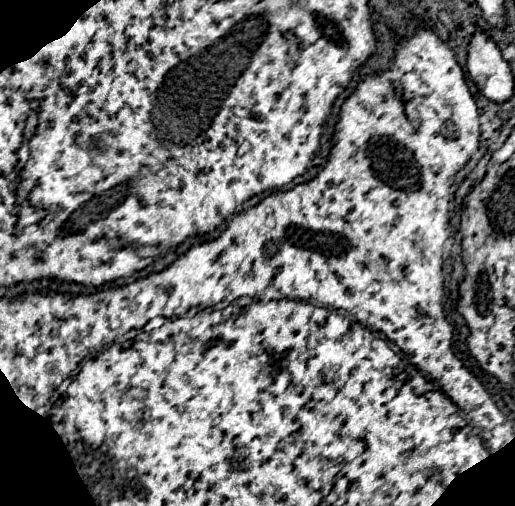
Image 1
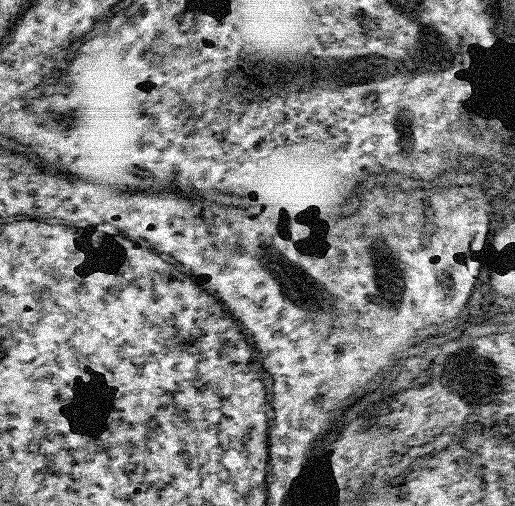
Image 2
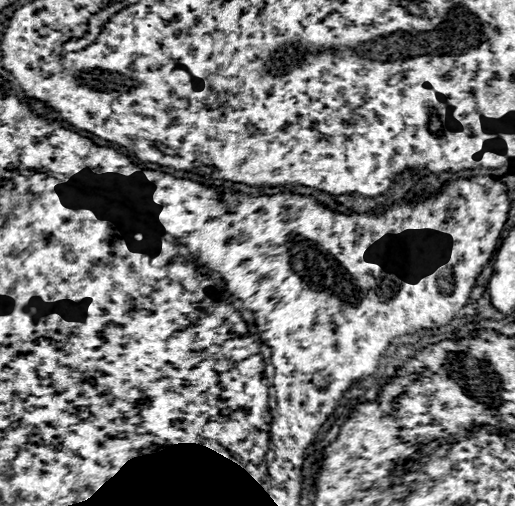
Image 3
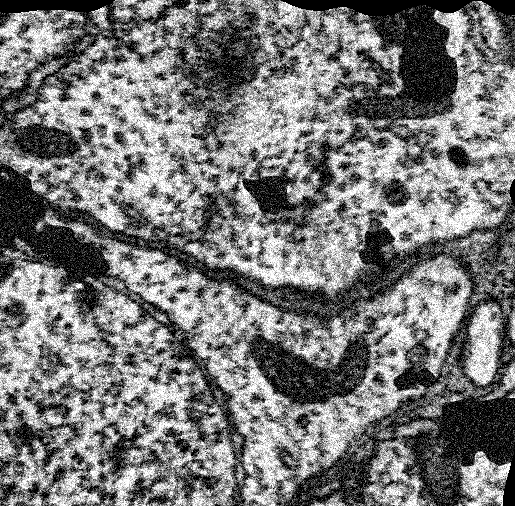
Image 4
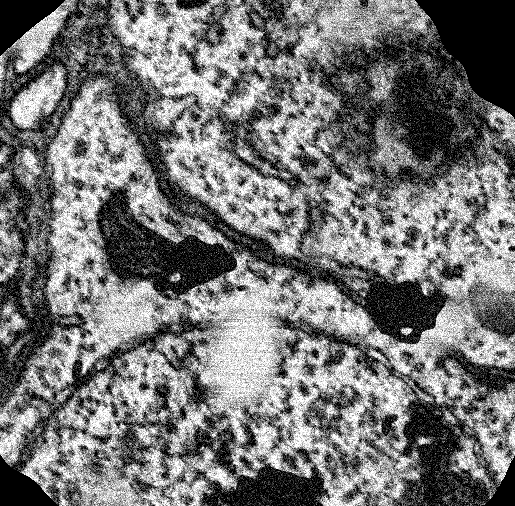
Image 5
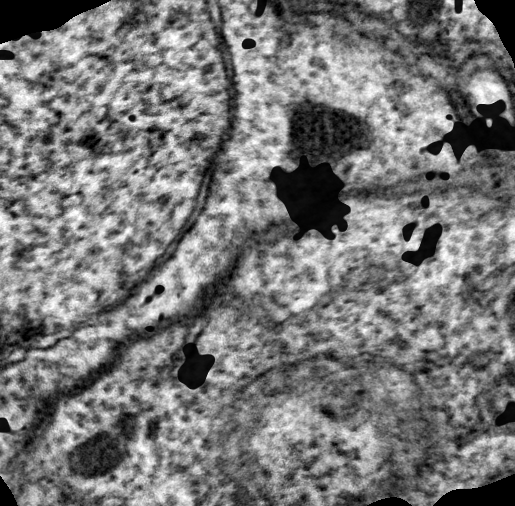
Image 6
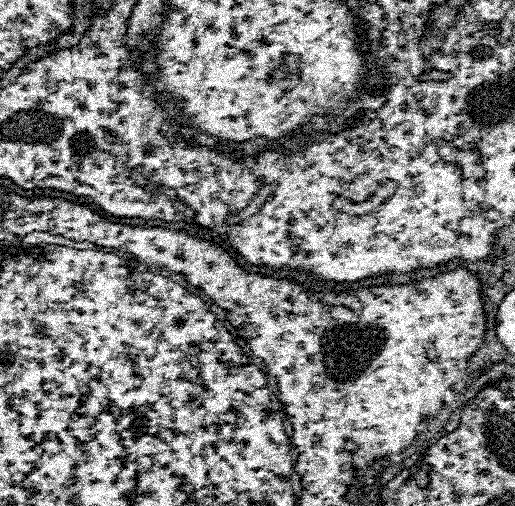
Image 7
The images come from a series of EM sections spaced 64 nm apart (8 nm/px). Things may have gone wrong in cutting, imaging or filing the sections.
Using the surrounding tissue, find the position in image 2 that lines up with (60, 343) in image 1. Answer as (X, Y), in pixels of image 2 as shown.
(12, 192)

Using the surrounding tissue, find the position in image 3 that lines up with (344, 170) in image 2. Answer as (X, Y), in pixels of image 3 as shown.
(376, 151)

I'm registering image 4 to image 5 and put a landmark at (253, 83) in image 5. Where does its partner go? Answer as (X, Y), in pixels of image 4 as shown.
(348, 165)

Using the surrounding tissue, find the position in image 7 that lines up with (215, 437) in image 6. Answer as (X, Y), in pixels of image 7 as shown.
(164, 100)

